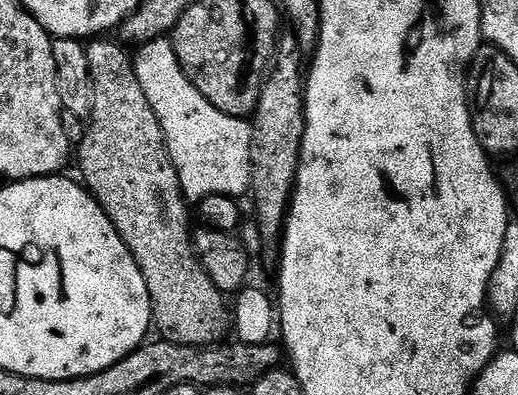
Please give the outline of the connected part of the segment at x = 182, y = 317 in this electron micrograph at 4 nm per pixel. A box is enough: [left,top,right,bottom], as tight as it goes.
[78,39,230,345]

